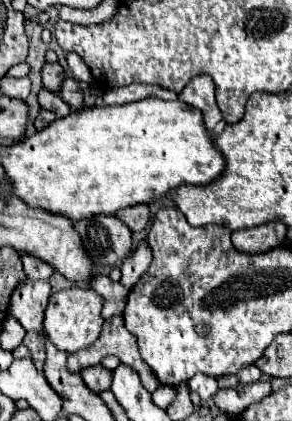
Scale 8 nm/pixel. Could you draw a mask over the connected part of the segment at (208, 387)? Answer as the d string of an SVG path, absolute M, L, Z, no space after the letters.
M195 374L189 380L189 390L191 392L197 392L201 396L201 400L209 400L213 394L217 394L219 386L217 386L217 380L215 378L205 376L205 374Z

